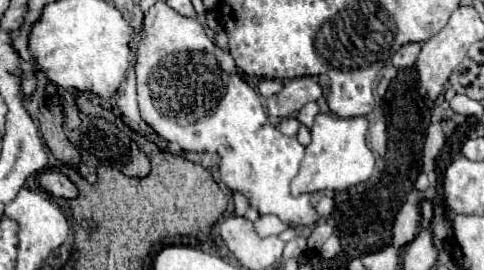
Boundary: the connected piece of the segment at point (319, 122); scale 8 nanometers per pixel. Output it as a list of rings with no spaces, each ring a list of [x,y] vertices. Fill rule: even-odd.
[[[319,113],[315,117],[311,133],[313,133],[313,139],[305,147],[305,157],[301,161],[301,171],[297,177],[299,189],[293,189],[295,195],[299,195],[301,191],[329,191],[329,189],[343,191],[349,185],[363,183],[371,177],[375,167],[373,152],[382,158],[386,152],[388,140],[386,120],[381,120],[369,128],[369,121],[365,117],[345,119],[333,113]],[[367,141],[373,151],[369,149]]]

